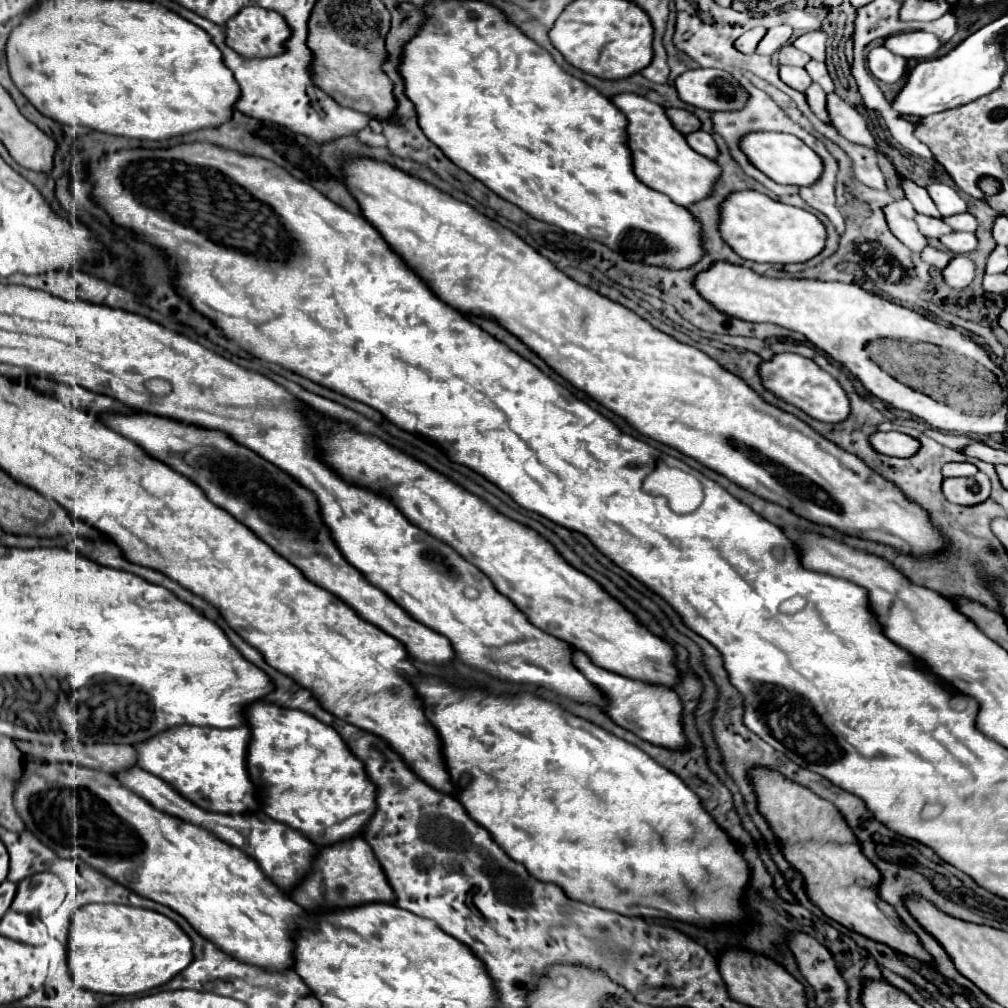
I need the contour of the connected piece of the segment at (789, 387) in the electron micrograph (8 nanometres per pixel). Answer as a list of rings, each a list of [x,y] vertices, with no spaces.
[[[775,354],[773,358],[761,362],[759,376],[763,386],[773,392],[777,398],[797,406],[799,410],[807,412],[811,418],[821,422],[841,422],[849,416],[849,400],[841,384],[821,370],[813,360],[803,358],[799,354]]]

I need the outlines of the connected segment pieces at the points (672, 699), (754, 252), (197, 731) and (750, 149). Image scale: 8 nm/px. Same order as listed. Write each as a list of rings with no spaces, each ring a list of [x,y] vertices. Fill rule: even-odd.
[[[575,648],[575,668],[579,668],[579,672],[583,672],[587,680],[591,680],[591,684],[595,684],[595,688],[599,688],[603,696],[609,698],[607,716],[615,724],[623,726],[625,730],[637,734],[639,738],[655,746],[673,748],[673,750],[687,748],[687,740],[683,736],[683,726],[681,726],[681,700],[673,690],[657,684],[647,684],[641,680],[631,680],[611,670],[599,668],[591,662],[591,658],[585,652],[579,652],[577,648]]]
[[[755,190],[731,192],[723,200],[723,220],[719,220],[719,234],[745,260],[791,264],[805,262],[817,256],[825,246],[825,228],[817,216],[807,210],[787,206]]]
[[[183,724],[179,728],[161,732],[151,740],[143,740],[143,744],[133,744],[133,748],[139,756],[137,766],[165,780],[181,796],[205,810],[235,814],[257,810],[255,788],[245,770],[249,738],[251,732],[247,726],[219,730]]]
[[[749,132],[739,140],[739,148],[743,154],[755,164],[763,174],[767,174],[771,180],[779,184],[795,184],[795,186],[809,186],[819,180],[823,172],[821,158],[797,136],[791,134],[779,134],[779,132]]]

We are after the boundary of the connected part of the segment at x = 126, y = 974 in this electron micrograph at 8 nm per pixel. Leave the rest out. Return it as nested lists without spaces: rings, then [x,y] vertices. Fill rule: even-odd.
[[[87,904],[81,906],[71,920],[69,968],[75,984],[85,990],[115,996],[135,996],[157,988],[177,976],[177,972],[181,972],[193,960],[192,947],[191,939],[183,930],[175,928],[173,920],[153,910],[123,904]]]

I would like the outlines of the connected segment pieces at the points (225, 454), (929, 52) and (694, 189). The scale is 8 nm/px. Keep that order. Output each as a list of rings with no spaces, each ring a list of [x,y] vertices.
[[[135,412],[131,416],[103,416],[101,420],[111,430],[139,444],[149,456],[155,456],[155,460],[199,484],[199,488],[203,488],[213,504],[245,524],[265,544],[275,548],[277,554],[295,564],[309,580],[321,588],[327,588],[329,592],[335,592],[335,596],[339,596],[347,606],[355,608],[363,620],[369,620],[389,636],[395,636],[399,642],[403,642],[407,652],[417,660],[445,664],[453,658],[453,648],[447,638],[413,620],[385,592],[367,584],[367,580],[355,572],[355,568],[341,556],[327,526],[323,524],[315,496],[297,484],[291,476],[249,448],[233,442],[225,432],[193,428],[189,424],[143,412]]]
[[[903,32],[887,38],[885,46],[909,60],[927,60],[939,50],[941,40],[929,32]]]
[[[615,94],[611,96],[611,102],[627,118],[625,130],[627,130],[627,146],[633,158],[633,172],[643,184],[669,196],[679,206],[689,206],[711,194],[715,180],[719,178],[721,172],[719,166],[713,160],[689,148],[685,136],[673,128],[671,120],[667,120],[663,106],[637,94]]]

